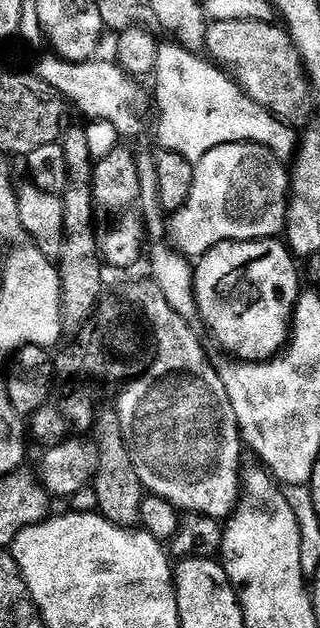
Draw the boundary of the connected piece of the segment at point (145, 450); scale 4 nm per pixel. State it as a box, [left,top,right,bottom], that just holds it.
[107,266,245,521]

